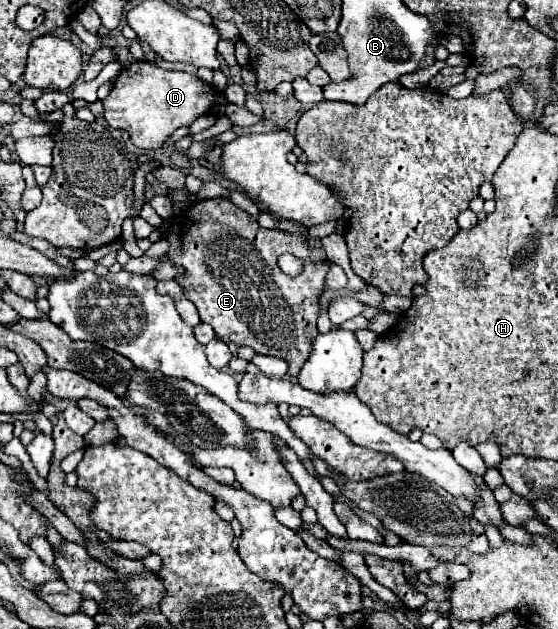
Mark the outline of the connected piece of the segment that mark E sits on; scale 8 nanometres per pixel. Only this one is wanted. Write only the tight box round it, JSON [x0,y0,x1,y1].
[165,200,329,376]

